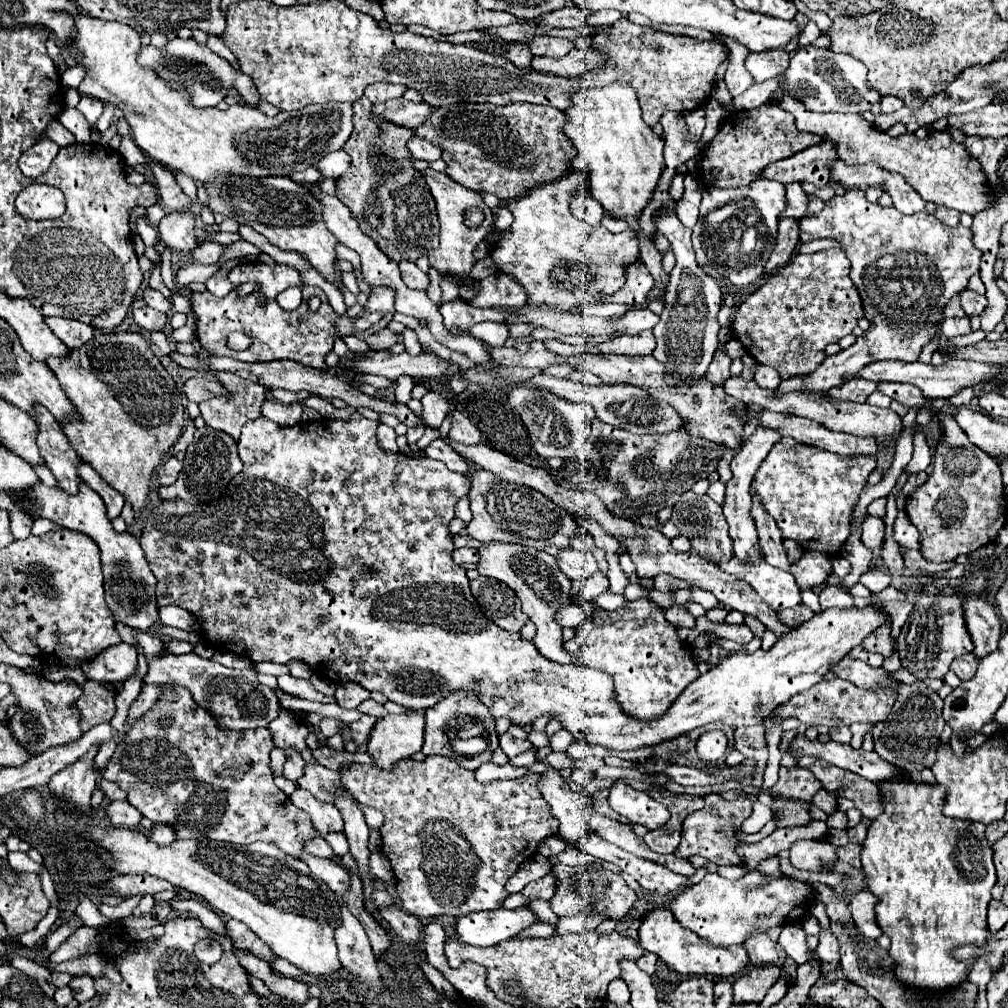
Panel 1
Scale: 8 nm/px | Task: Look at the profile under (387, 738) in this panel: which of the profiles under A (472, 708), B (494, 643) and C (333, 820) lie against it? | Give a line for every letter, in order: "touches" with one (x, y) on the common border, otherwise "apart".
A: touches (423, 730)
B: touches (415, 709)
C: apart

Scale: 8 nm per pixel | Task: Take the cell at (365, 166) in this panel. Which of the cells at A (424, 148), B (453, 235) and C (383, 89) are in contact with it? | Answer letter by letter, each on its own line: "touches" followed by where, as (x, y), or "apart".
A: touches (409, 148)
B: touches (436, 211)
C: touches (368, 99)

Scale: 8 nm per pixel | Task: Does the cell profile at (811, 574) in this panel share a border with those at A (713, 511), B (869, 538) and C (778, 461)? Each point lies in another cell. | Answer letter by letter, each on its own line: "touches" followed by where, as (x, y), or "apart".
A: apart
B: apart
C: touches (819, 551)

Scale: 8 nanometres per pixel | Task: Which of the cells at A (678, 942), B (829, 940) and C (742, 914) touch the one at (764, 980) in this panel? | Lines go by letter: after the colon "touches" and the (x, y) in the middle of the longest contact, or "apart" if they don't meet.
A: touches (740, 973)
B: apart
C: apart

